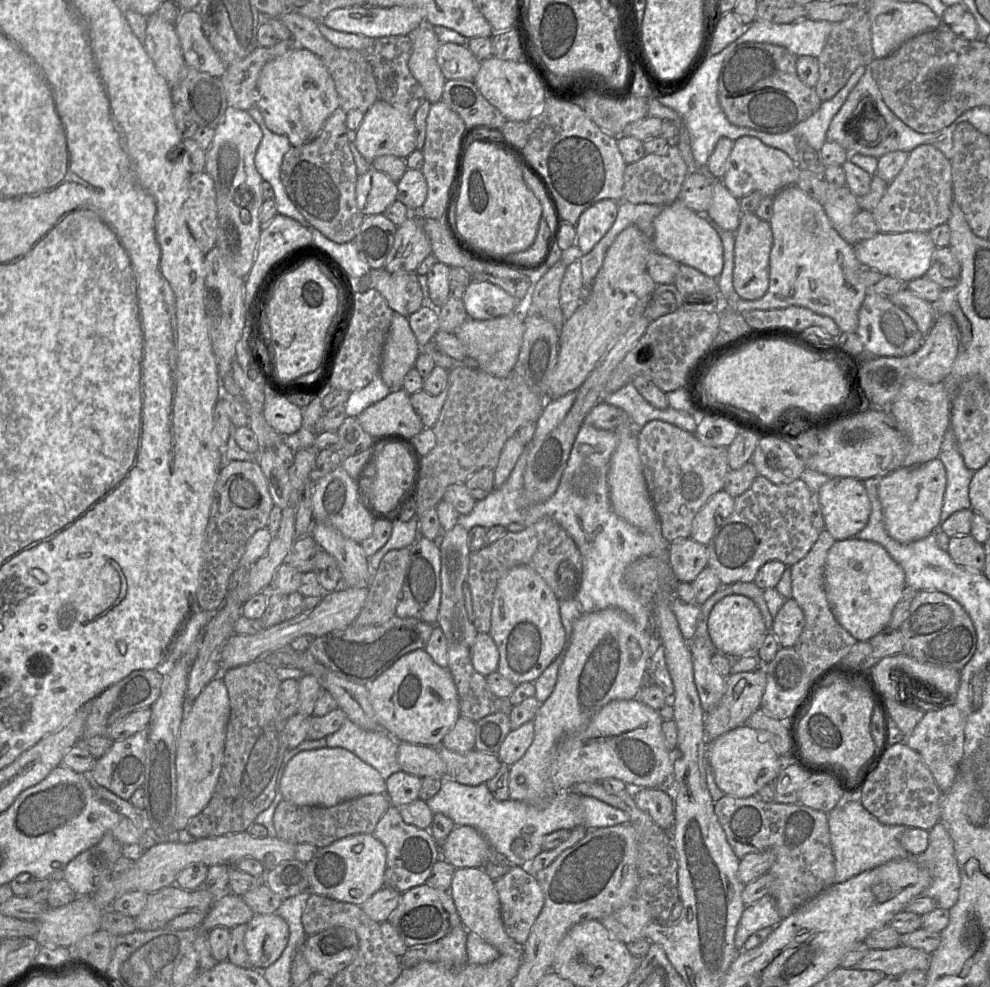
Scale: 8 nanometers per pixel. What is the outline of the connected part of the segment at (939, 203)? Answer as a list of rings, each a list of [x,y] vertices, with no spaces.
[[[922,144],[909,152],[899,174],[871,211],[879,233],[929,232],[947,223],[951,214],[953,182],[951,161],[936,147]]]

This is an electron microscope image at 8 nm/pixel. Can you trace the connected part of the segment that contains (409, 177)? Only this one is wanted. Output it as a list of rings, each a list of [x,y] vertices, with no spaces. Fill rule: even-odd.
[[[407,169],[397,182],[397,200],[411,213],[419,213],[427,197],[427,182],[421,170]]]

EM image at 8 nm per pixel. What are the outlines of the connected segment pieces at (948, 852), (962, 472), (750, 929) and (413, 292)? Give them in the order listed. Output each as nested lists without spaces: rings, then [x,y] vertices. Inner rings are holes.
[[[941,821],[928,832],[927,849],[913,856],[915,862],[931,875],[931,884],[923,894],[931,897],[936,907],[950,909],[958,900],[961,884],[953,841]]]
[[[950,428],[944,435],[938,459],[946,470],[946,487],[940,513],[940,523],[943,523],[954,512],[971,508],[968,493],[974,471],[965,466]]]
[[[770,894],[746,906],[735,934],[734,942],[737,950],[743,950],[745,942],[752,934],[766,927],[777,926],[781,920],[775,900]]]
[[[384,268],[371,270],[371,287],[387,301],[389,307],[409,317],[423,306],[423,293],[416,271],[388,272]]]

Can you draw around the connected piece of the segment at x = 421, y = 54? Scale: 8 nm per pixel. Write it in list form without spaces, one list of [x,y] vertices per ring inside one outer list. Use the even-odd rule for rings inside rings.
[[[423,21],[411,31],[412,53],[408,67],[414,78],[421,84],[425,98],[432,104],[441,100],[446,81],[436,59],[436,53],[441,42],[434,26]]]

